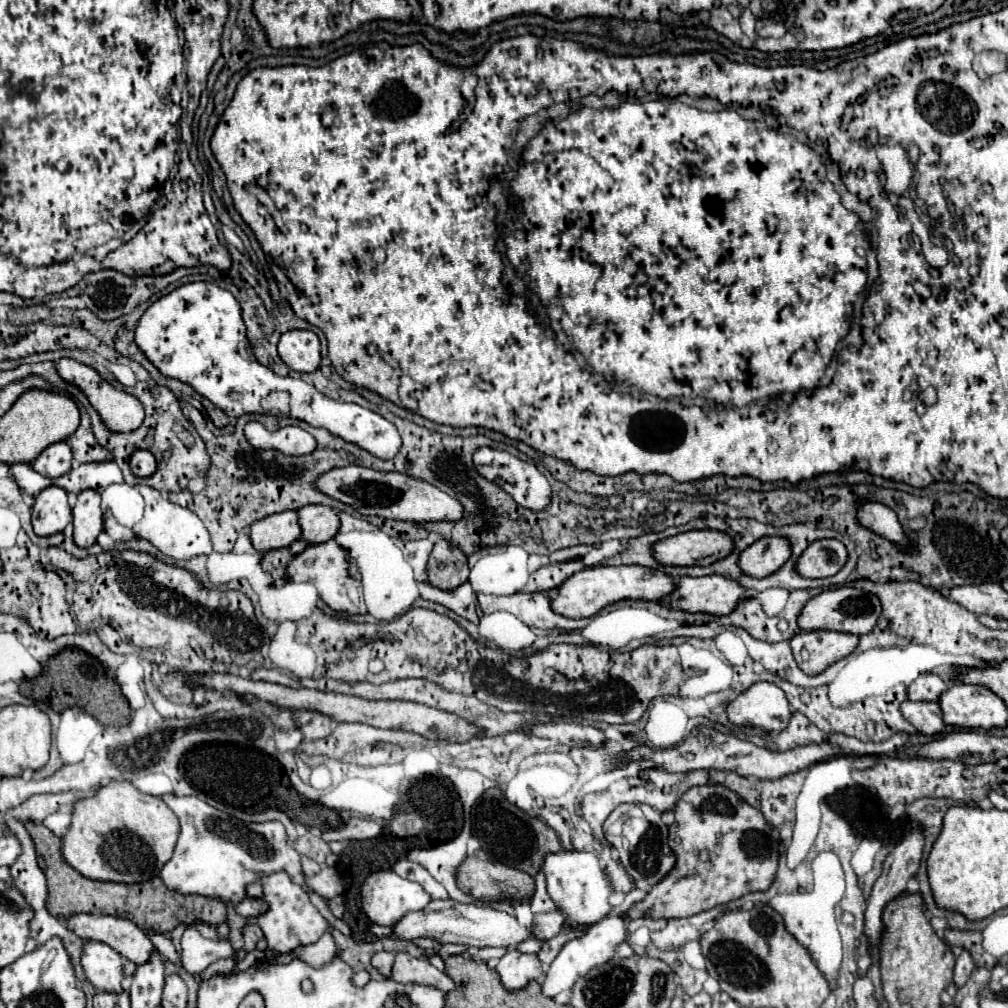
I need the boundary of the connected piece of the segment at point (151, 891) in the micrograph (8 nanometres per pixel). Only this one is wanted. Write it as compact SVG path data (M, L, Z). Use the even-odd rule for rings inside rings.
M26 823L26 829L30 831L32 839L36 841L36 851L40 857L40 869L44 869L44 875L48 879L48 911L54 917L72 917L78 913L94 913L94 915L114 915L122 919L134 921L144 931L156 931L156 933L168 933L180 923L194 925L196 921L202 921L206 925L216 925L220 921L226 921L226 903L216 897L184 897L180 893L172 893L170 889L164 889L164 883L160 877L154 877L146 883L126 885L126 883L104 883L104 881L92 881L84 875L80 875L74 867L70 867L62 857L62 839L56 837L50 829L46 829L42 823Z

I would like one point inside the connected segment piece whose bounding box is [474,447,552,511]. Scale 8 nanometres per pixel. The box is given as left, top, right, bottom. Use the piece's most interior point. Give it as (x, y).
(522, 481)

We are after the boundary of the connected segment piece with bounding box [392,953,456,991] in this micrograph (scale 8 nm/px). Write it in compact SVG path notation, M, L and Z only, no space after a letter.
M398 953L392 969L392 979L394 981L412 981L412 983L422 983L422 985L436 985L438 989L452 991L456 985L454 981L438 971L426 957L412 957L408 953Z

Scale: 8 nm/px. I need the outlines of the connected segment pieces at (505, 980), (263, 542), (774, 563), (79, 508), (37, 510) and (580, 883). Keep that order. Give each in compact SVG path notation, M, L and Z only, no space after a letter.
M508 949L508 953L498 961L496 973L508 991L520 991L530 981L538 981L544 975L542 963L536 955L526 955L516 949Z
M296 511L274 513L272 517L264 517L250 527L250 541L260 553L288 547L298 537L300 525L296 521Z
M762 537L760 541L746 547L738 557L738 567L744 575L766 577L784 565L790 557L790 545L782 537Z
M92 489L78 495L74 507L74 543L78 547L90 547L102 531L100 495Z
M60 487L44 489L32 507L32 527L38 537L48 537L64 531L72 521L72 509L68 505L68 495Z
M562 851L562 853L548 855L542 871L546 873L548 893L552 901L556 903L556 907L564 913L566 925L570 929L578 925L596 925L610 913L612 905L608 903L608 899L614 893L614 889L612 889L606 869L600 865L600 859L594 853Z

